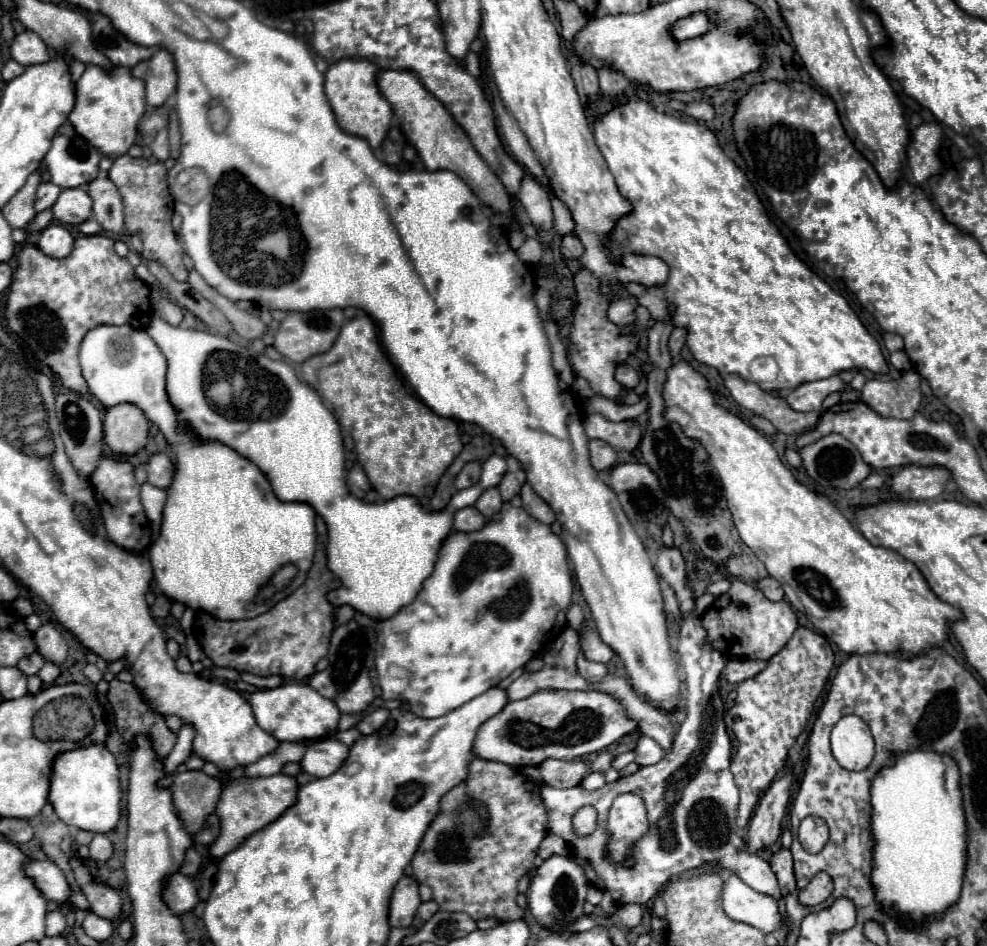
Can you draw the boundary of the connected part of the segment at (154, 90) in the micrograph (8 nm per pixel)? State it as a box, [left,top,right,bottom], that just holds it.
[131,49,177,107]

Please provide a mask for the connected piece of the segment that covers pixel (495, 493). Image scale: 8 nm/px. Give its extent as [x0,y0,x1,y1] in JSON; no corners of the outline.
[475,487,503,519]

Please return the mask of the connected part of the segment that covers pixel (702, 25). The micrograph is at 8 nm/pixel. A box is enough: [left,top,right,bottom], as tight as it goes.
[671,13,711,41]

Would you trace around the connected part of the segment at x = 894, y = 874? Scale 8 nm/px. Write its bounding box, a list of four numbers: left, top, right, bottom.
[871,751,965,921]

